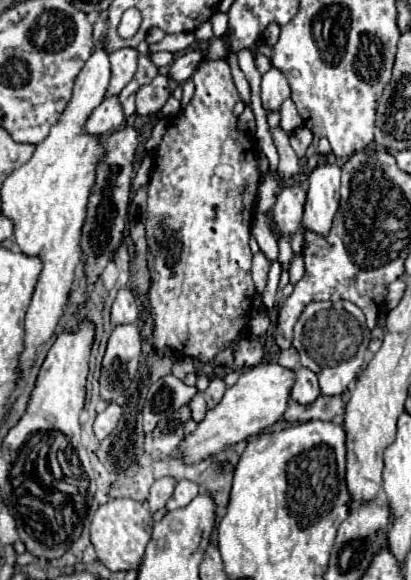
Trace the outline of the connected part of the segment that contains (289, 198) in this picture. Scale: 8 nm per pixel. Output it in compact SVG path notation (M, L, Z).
M298 184L286 186L274 204L274 218L280 232L292 236L298 232L306 204L306 190Z

